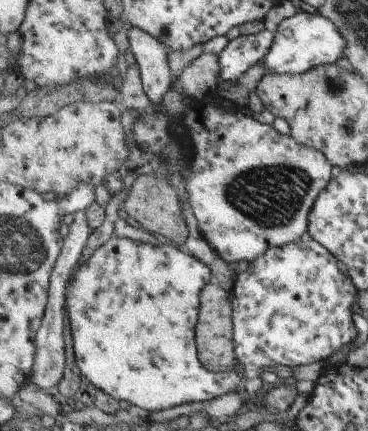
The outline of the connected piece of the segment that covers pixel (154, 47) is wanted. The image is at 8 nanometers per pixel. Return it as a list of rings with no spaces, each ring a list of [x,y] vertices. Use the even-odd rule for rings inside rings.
[[[131,26],[126,36],[149,98],[154,104],[161,104],[165,93],[175,82],[168,59],[171,50],[164,42],[139,27]]]

